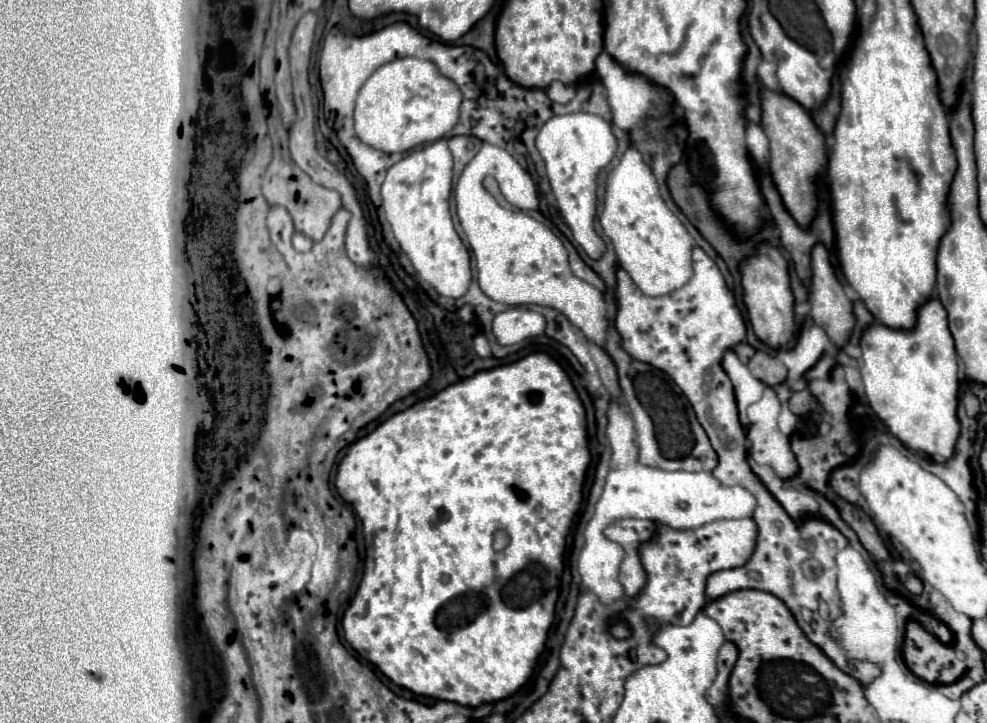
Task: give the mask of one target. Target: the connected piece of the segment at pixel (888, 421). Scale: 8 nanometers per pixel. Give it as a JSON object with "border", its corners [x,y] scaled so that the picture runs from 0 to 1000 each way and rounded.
{"border":[[[943,414],[931,427],[931,441],[927,455],[923,458],[907,458],[893,447],[884,447],[872,469],[874,499],[870,513],[874,519],[876,546],[880,552],[880,563],[884,574],[899,591],[903,602],[907,602],[919,621],[937,627],[939,632],[949,632],[951,638],[964,635],[968,629],[968,613],[972,604],[972,580],[970,580],[970,544],[972,544],[972,521],[970,521],[970,491],[968,474],[964,469],[961,444],[951,414]]]}

